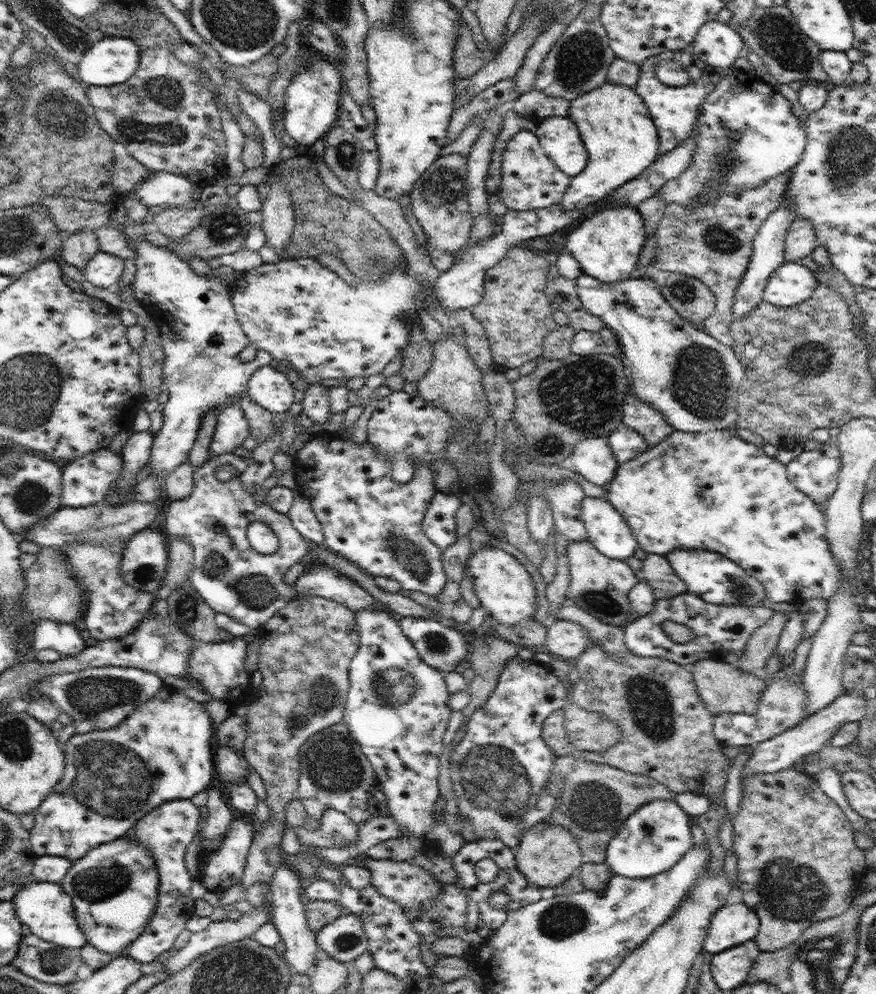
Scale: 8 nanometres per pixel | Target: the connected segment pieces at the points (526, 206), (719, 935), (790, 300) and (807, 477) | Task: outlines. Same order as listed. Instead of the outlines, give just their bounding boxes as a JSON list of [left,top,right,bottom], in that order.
[[496,128,571,210],[704,903,759,953],[763,262,818,307],[786,439,842,503]]

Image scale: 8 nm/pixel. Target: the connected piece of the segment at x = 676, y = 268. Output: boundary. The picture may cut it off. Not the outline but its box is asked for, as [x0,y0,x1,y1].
[652,169,792,347]

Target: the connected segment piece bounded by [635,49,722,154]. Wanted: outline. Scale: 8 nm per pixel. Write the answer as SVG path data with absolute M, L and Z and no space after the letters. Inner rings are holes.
M666 49L642 62L640 65L640 78L636 83L635 91L644 101L658 130L660 154L672 151L673 148L682 144L686 138L690 138L695 128L696 119L698 119L700 105L704 103L708 93L716 89L716 85L720 81L720 75L722 75L722 70L696 57L690 49L679 49L677 51ZM669 59L675 59L684 68L686 67L690 73L693 73L693 79L688 84L668 86L656 78L654 74L656 66L663 60Z

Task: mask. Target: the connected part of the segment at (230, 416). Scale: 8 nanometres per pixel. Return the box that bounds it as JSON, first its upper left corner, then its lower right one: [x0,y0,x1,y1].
[210,404,250,455]

